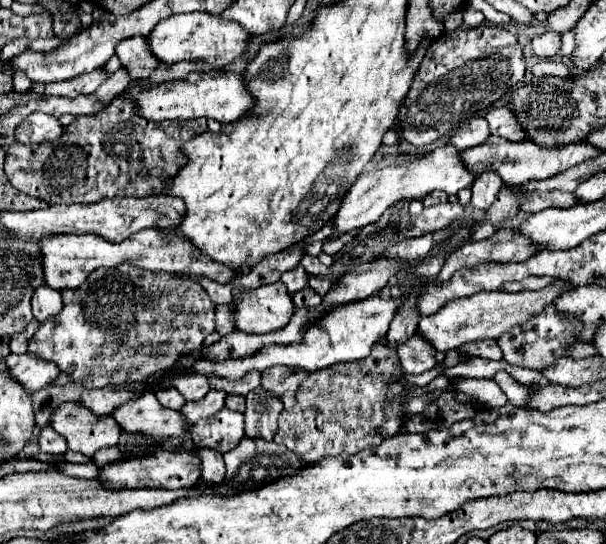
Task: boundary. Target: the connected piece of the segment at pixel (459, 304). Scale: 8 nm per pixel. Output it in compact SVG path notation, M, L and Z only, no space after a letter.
M556 279L556 285L550 285L542 291L518 291L518 293L488 291L488 293L476 293L470 297L452 299L434 315L422 317L416 333L422 335L426 341L430 341L442 353L478 339L494 339L498 337L498 333L510 329L510 325L520 325L522 321L526 321L530 313L538 313L542 305L554 303L558 293L562 293L562 287L570 287L570 283Z

